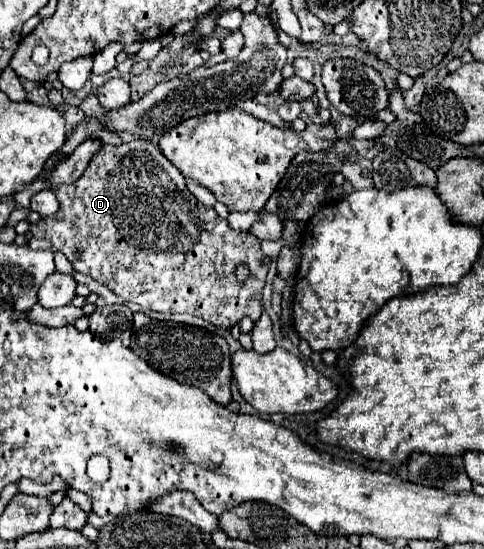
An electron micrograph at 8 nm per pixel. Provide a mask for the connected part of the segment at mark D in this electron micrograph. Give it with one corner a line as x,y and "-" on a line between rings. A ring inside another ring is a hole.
132,140
118,146
106,144
76,182
60,184
54,192
60,208
52,218
30,224
32,236
50,240
52,250
62,252
74,270
106,284
126,302
136,302
164,314
186,312
224,328
238,324
244,316
250,316
254,322
260,318
262,288
270,268
270,258
262,254
260,240
250,232
232,230
214,208
200,204
188,190
184,176
168,162
156,144
148,140
-
76,250
80,250
82,256
76,256
-
242,264
250,270
250,276
238,282
236,268

